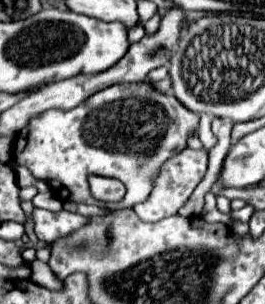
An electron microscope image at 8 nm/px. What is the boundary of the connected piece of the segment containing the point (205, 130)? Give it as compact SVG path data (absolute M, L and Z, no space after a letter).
M207 114L201 115L201 127L198 127L199 139L203 143L203 147L209 151L213 145L215 145L215 135L213 135L211 130L212 118Z

